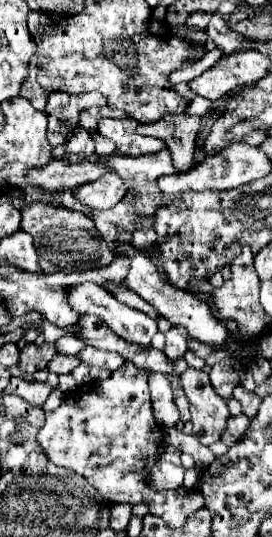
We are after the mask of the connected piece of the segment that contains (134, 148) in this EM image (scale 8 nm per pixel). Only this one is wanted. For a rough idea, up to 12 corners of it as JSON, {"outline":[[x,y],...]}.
{"outline":[[104,118],[100,134],[126,156],[164,148],[158,138],[140,136],[136,120]]}

